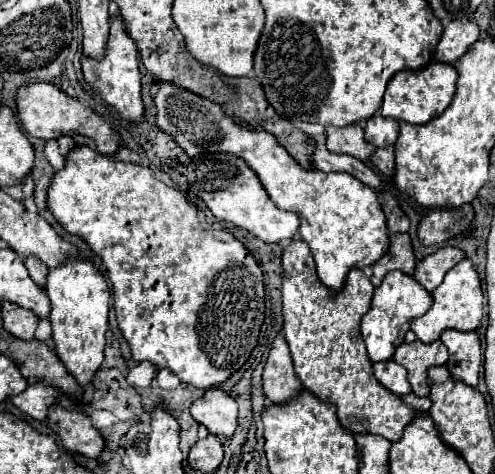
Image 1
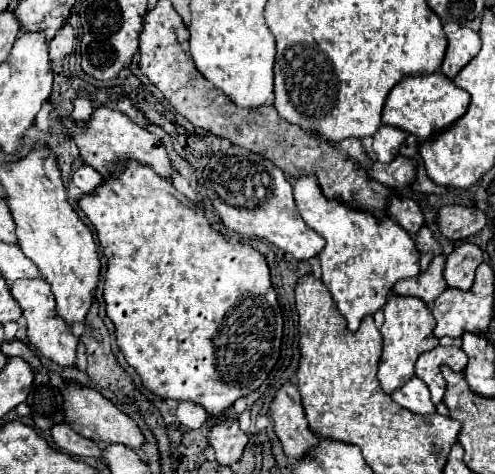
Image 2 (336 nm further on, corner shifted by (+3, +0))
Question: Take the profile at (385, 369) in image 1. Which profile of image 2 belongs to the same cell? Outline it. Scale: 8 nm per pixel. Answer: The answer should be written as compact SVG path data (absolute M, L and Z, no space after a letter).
M415 376L405 386L391 392L391 400L415 414L433 414L435 412L435 406L429 398L429 388Z

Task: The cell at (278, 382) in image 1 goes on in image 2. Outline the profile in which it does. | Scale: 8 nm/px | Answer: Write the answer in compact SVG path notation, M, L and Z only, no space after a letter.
M285 382L271 406L269 406L271 418L273 418L273 428L277 438L283 444L283 452L289 458L301 458L309 452L309 448L313 448L319 440L317 434L311 432L303 406L301 406L301 396L299 390L293 382Z

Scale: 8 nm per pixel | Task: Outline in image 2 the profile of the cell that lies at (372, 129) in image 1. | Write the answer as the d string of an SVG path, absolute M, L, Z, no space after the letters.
M379 126L379 130L373 134L373 150L377 154L377 160L391 162L399 154L399 146L403 144L405 136L407 134L395 126Z

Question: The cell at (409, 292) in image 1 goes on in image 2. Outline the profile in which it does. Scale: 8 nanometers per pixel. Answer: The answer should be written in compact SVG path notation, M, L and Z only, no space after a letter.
M391 296L383 308L385 322L381 326L383 336L383 352L379 358L377 378L387 394L391 394L397 386L403 386L413 376L415 360L421 352L433 350L439 340L433 336L433 316L429 306L415 296Z

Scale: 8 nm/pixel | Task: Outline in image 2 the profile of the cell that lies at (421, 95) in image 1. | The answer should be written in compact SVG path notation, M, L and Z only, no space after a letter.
M433 72L429 76L407 76L389 92L385 108L383 108L383 124L401 128L417 138L427 140L449 128L457 118L465 114L469 106L469 94L453 84L441 72Z

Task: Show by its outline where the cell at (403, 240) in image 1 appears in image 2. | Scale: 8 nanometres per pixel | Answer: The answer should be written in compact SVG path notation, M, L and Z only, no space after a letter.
M435 256L425 272L417 274L415 278L399 280L399 282L393 286L393 294L417 296L417 298L421 298L425 304L433 302L433 300L447 288L445 280L443 280L443 264L445 264L445 256Z

